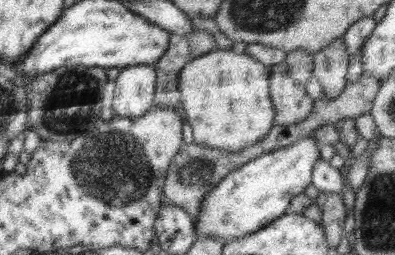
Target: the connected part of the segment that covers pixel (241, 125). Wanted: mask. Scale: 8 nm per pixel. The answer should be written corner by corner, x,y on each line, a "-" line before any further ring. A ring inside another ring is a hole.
214,50
188,62
180,72
182,115
191,125
194,142
223,151
238,151
261,140
274,126
270,97
271,67
247,53

